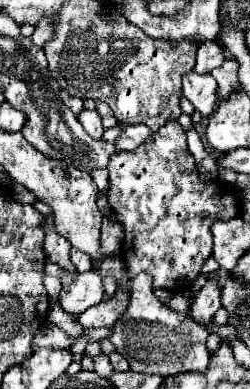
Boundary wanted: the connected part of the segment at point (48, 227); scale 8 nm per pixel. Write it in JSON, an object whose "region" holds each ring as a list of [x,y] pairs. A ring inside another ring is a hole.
{"region":[[[43,216],[43,224],[41,224],[45,238],[43,238],[43,252],[47,254],[47,260],[57,262],[59,266],[63,266],[65,270],[69,270],[73,276],[77,274],[77,270],[71,266],[69,260],[69,252],[71,252],[71,244],[67,244],[67,240],[63,240],[63,236],[59,236],[59,232],[55,232],[55,222],[49,216]]]}

